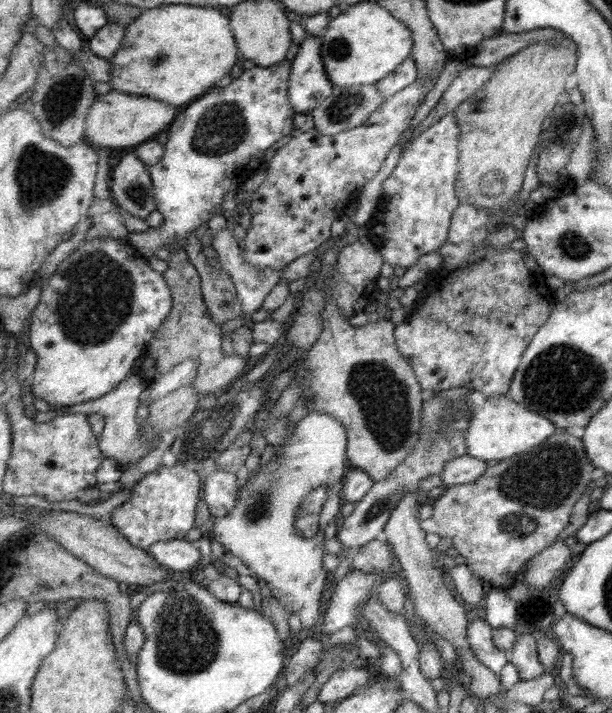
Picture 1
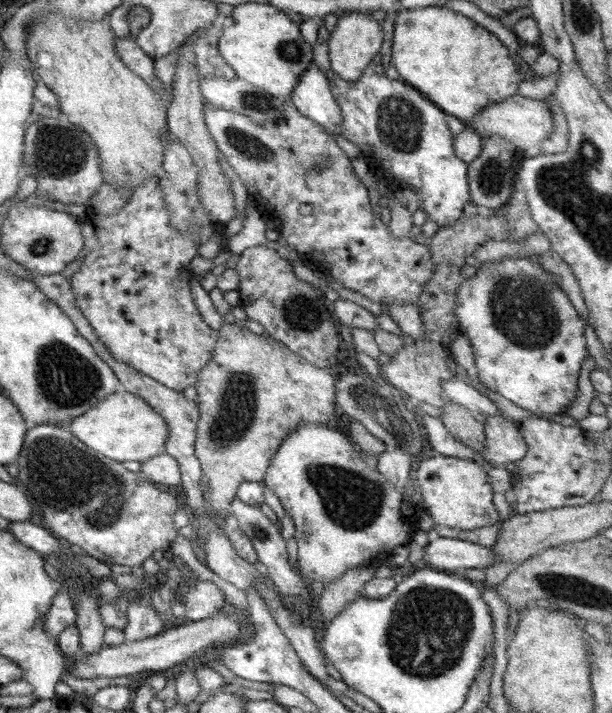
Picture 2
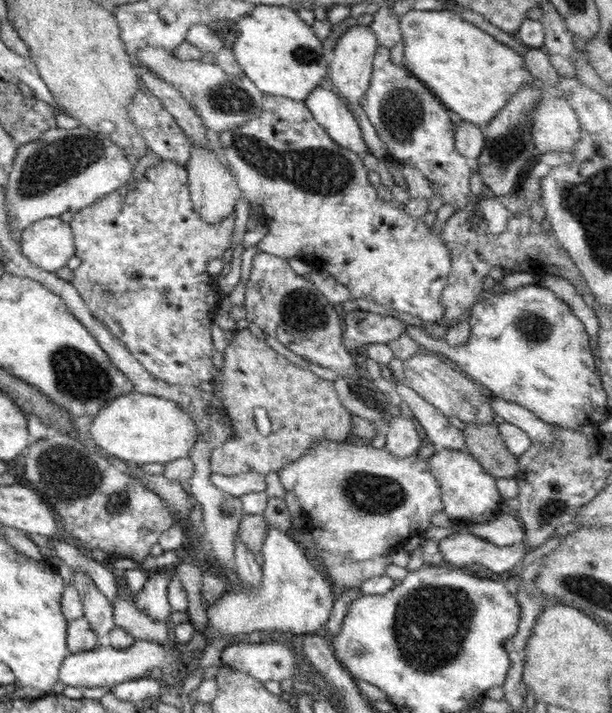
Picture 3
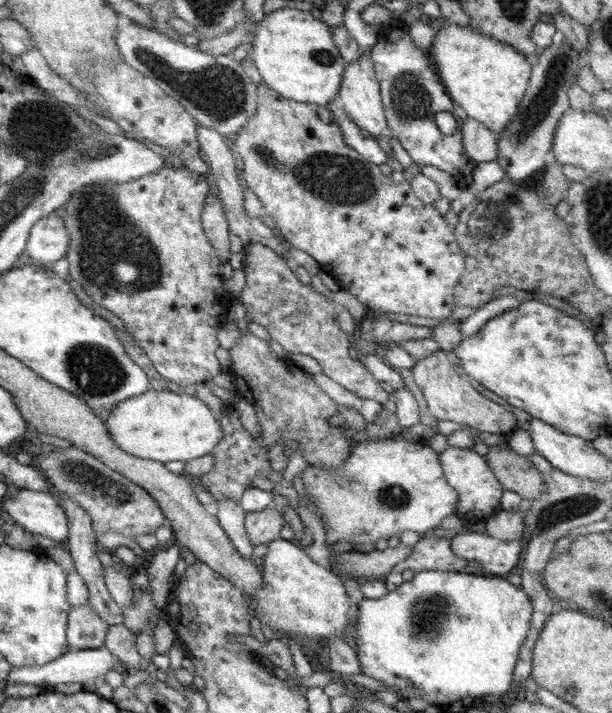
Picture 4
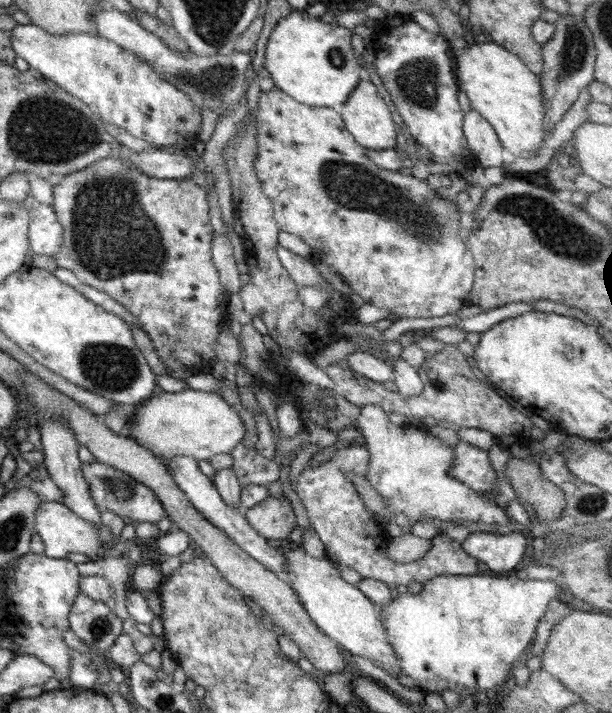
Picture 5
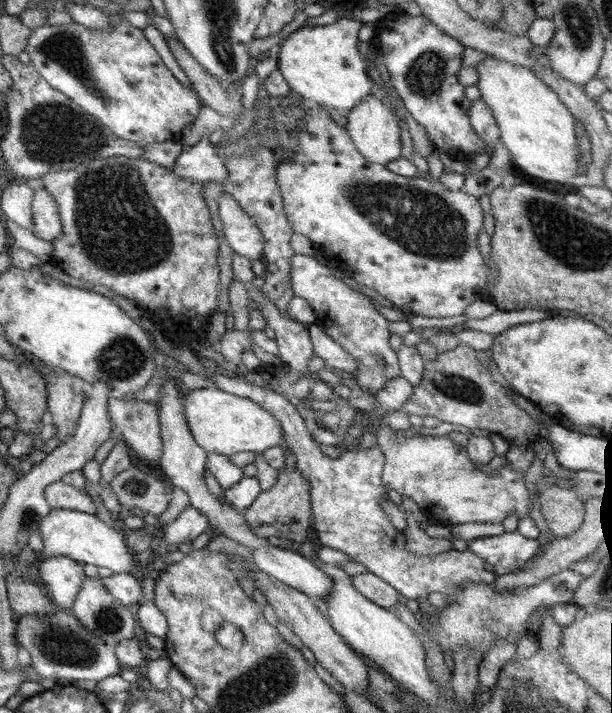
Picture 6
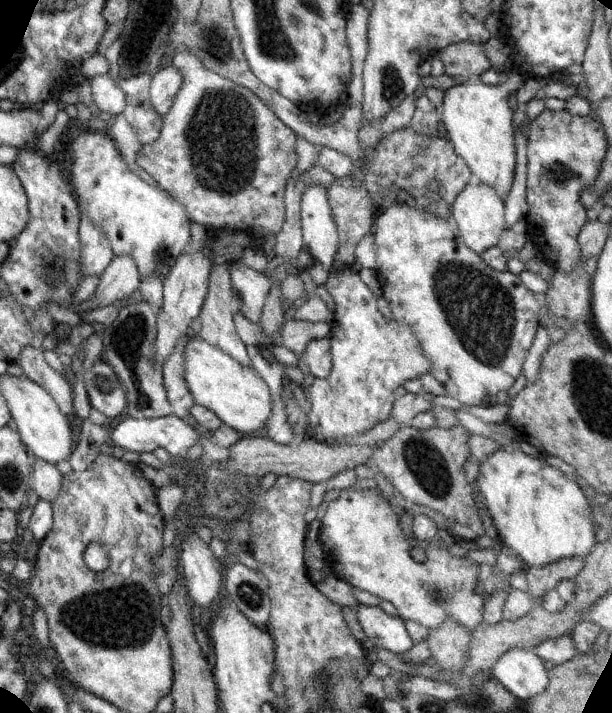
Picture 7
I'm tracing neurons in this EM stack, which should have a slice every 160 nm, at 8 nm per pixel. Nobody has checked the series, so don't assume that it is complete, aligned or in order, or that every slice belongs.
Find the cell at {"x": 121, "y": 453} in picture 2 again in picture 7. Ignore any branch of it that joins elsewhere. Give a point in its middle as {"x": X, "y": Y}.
{"x": 237, "y": 395}

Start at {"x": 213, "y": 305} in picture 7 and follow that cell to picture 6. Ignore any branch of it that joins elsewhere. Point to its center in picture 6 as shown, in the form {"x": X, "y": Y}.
{"x": 347, "y": 494}

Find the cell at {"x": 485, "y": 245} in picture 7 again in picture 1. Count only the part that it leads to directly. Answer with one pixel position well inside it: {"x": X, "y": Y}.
{"x": 260, "y": 26}

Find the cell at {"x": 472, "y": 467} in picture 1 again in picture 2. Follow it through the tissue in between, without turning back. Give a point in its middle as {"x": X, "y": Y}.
{"x": 164, "y": 469}

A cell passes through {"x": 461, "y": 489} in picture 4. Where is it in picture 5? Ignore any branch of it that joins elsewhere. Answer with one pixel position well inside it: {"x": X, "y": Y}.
{"x": 471, "y": 465}

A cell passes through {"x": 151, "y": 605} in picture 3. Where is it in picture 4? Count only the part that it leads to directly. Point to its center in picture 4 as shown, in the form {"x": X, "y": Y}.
{"x": 163, "y": 564}

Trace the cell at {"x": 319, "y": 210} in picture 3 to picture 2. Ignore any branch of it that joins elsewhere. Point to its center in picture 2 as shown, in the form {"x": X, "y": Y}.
{"x": 293, "y": 165}

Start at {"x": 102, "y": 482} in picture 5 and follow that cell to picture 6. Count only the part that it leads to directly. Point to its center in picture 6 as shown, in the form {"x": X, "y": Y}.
{"x": 135, "y": 489}

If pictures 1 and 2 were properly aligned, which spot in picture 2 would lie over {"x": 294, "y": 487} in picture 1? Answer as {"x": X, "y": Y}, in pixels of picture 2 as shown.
{"x": 317, "y": 487}

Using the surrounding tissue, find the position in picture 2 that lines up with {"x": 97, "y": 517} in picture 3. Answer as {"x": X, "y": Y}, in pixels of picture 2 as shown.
{"x": 95, "y": 514}

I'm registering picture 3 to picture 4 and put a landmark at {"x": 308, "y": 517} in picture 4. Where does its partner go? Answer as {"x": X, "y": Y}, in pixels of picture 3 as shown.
{"x": 310, "y": 517}

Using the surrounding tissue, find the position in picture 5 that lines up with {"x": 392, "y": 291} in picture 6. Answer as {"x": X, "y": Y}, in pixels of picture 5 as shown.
{"x": 392, "y": 291}

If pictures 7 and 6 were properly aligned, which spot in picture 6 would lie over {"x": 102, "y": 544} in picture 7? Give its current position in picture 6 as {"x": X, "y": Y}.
{"x": 227, "y": 622}

